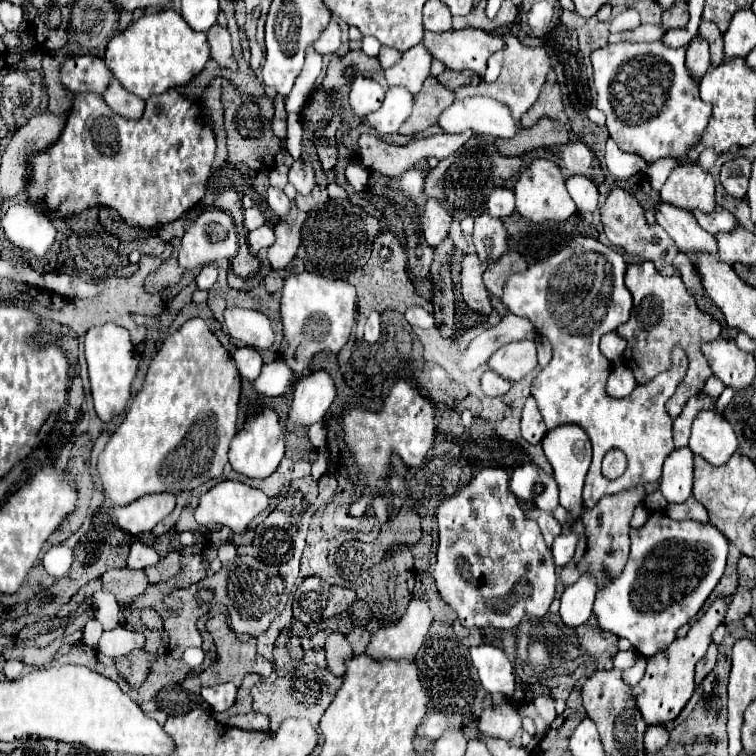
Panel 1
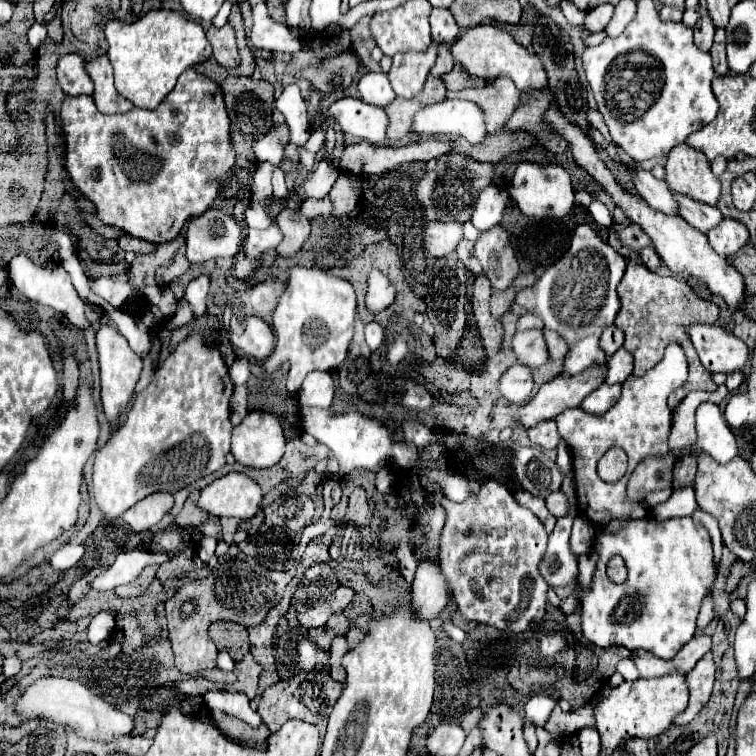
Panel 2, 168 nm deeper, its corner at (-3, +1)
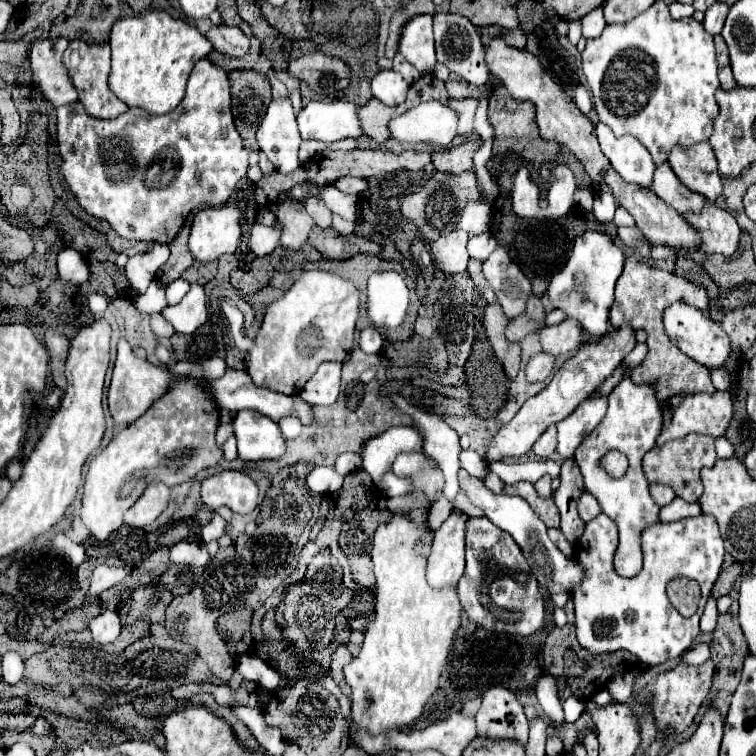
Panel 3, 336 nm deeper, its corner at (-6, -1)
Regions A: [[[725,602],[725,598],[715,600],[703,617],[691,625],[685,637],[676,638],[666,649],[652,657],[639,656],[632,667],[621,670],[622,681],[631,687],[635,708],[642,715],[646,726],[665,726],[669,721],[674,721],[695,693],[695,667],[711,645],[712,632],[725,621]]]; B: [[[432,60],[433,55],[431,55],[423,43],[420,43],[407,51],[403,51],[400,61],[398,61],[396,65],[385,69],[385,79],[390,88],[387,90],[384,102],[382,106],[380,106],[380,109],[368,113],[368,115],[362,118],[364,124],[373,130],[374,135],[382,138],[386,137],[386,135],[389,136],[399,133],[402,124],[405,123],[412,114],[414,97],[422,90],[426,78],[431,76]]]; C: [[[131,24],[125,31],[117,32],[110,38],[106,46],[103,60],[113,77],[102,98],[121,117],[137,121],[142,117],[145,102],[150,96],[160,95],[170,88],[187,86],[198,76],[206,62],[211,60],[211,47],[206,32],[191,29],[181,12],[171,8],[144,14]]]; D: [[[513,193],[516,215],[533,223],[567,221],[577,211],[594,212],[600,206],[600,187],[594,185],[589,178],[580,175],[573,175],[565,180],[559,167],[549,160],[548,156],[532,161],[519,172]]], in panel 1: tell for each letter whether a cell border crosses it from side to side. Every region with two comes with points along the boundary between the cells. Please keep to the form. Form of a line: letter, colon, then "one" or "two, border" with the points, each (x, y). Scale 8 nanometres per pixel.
A: two, border (647, 658), (643, 675), (631, 687)
B: two, border (390, 87), (401, 86), (414, 96)
C: two, border (113, 77), (127, 90), (139, 96), (144, 102)
D: two, border (565, 180), (564, 184), (567, 192), (578, 210)

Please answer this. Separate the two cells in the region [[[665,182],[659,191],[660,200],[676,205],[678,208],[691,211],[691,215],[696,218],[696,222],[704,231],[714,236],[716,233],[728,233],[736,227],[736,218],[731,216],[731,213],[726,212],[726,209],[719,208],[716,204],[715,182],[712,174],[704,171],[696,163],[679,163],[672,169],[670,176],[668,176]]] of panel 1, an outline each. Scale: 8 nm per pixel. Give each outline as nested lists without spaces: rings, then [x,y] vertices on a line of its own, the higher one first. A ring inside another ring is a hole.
[[[681,162],[674,167],[659,191],[659,198],[688,211],[710,213],[716,209],[712,174],[696,163]]]
[[[716,206],[714,211],[710,213],[704,213],[699,210],[693,210],[691,212],[698,225],[704,229],[704,231],[711,233],[712,236],[716,233],[728,233],[736,227],[736,218],[731,216],[731,213],[726,212],[726,209]]]

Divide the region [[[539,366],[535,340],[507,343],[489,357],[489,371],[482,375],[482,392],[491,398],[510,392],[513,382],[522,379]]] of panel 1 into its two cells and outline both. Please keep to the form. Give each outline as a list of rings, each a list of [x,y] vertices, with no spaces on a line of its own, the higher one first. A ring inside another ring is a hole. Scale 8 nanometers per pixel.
[[[535,340],[507,343],[489,357],[489,368],[506,380],[516,382],[539,366]]]
[[[486,371],[482,375],[482,392],[491,398],[502,397],[510,392],[513,382],[506,380],[505,377],[498,376],[494,371]]]

